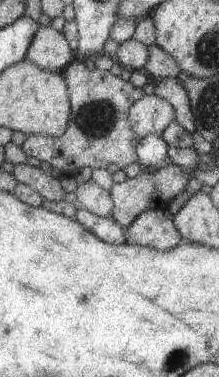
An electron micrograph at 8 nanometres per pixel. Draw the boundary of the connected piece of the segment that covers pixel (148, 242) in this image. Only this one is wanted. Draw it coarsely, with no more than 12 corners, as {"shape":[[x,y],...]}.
{"shape":[[168,208],[141,212],[126,243],[171,249],[181,239]]}

